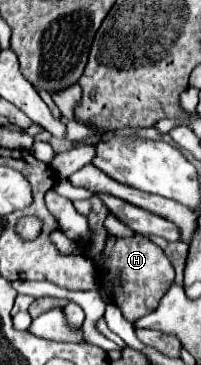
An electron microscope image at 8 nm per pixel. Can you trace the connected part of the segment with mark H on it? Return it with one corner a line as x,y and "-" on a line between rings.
134,235
132,239
118,239
110,237
106,241
106,253
108,253
108,273
102,279
112,279
114,275
122,277
122,287
116,291
114,303
120,307
122,315
134,323
152,309
156,309
160,297
166,293
168,285
174,281
174,269
164,251
154,245
144,235

